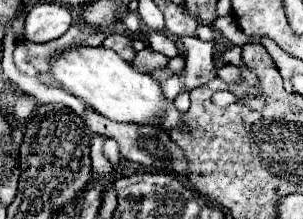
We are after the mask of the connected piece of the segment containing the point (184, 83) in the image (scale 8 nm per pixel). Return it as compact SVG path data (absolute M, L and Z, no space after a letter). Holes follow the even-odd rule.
M181 37L186 48L186 77L184 80L174 75L170 80L160 84L166 98L174 100L184 90L192 91L198 86L207 84L216 76L212 62L214 44L211 41L202 41L195 37ZM170 84L170 88L168 88Z

